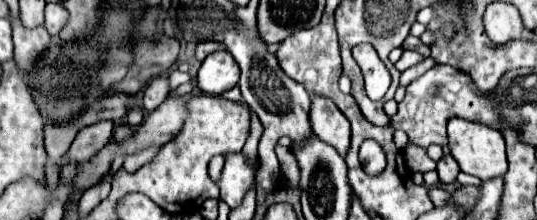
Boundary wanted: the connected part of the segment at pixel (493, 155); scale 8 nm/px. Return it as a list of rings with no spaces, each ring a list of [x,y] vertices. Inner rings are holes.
[[[452,118],[448,122],[448,138],[450,138],[450,154],[456,158],[462,172],[478,176],[480,180],[490,180],[506,174],[508,162],[506,162],[504,136],[500,130],[494,130],[478,122],[468,122],[462,118]]]

